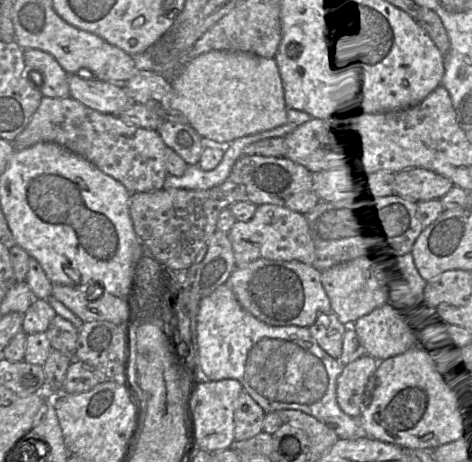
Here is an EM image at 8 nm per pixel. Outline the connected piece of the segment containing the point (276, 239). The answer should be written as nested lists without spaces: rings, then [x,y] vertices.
[[[259,205],[249,221],[236,221],[227,235],[232,244],[236,267],[245,267],[261,258],[299,261],[307,265],[312,265],[315,259],[315,247],[306,216],[282,206]]]

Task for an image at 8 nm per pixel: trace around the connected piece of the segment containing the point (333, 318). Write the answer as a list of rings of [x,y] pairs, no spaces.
[[[331,311],[320,314],[309,329],[324,351],[335,359],[340,358],[343,350],[343,337],[347,327],[339,321],[335,313]]]

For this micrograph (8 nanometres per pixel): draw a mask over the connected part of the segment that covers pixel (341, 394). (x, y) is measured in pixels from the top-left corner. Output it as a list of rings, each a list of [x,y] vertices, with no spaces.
[[[366,354],[345,365],[337,379],[337,402],[344,413],[359,418],[369,405],[373,393],[373,384],[368,385],[378,368],[379,361]]]

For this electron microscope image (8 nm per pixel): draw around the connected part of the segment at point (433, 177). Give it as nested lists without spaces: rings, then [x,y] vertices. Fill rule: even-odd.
[[[424,168],[395,173],[394,193],[416,202],[441,199],[453,186],[448,177]]]

